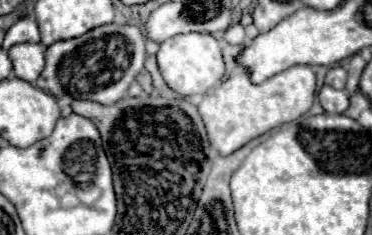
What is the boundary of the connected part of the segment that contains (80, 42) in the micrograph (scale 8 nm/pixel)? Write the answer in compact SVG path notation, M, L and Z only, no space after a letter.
M103 24L87 34L71 40L55 42L45 52L45 70L37 78L41 90L67 94L75 100L93 100L99 104L115 104L125 96L135 76L145 64L145 36L131 24Z

